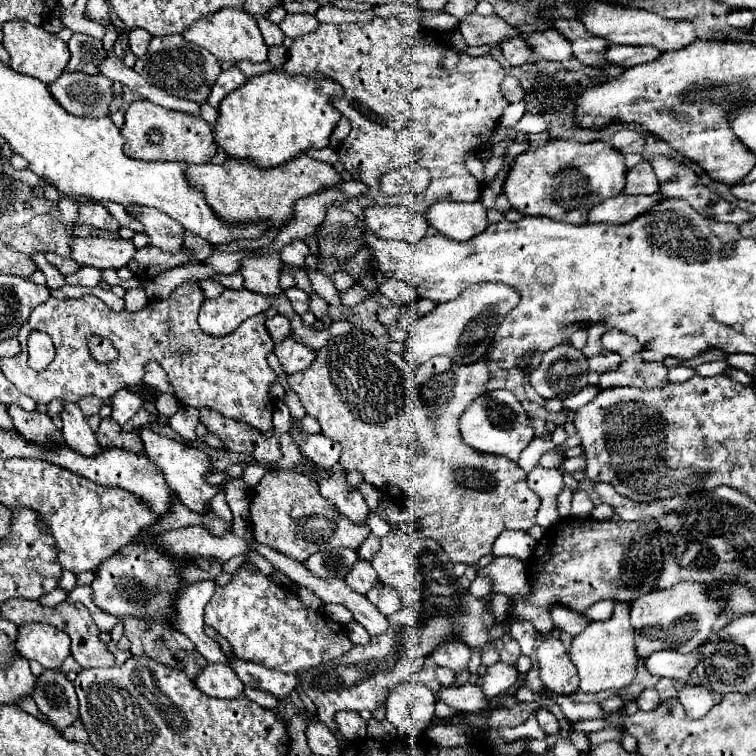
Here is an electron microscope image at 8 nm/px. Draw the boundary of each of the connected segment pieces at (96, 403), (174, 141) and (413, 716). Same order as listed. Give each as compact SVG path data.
M82 397L82 399L78 401L78 407L82 409L82 413L84 413L86 417L96 415L96 413L102 409L102 405L104 405L104 401L98 399L98 397Z
M132 101L124 113L124 127L120 133L126 137L124 153L132 159L142 161L186 161L186 163L208 163L218 145L212 135L212 127L202 117L188 113L170 111L150 101Z
M416 681L396 685L386 699L386 719L398 733L424 733L434 719L434 693Z

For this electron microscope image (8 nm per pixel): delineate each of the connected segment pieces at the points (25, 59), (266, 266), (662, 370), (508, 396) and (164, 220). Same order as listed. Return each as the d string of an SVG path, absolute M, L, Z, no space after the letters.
M8 21L8 23L4 23L2 33L4 33L2 45L10 53L10 67L16 69L18 73L36 77L44 83L52 83L66 69L66 65L70 61L66 43L62 39L58 39L56 35L44 31L42 27L36 27L26 21Z
M246 257L242 261L240 273L244 275L244 287L248 291L274 297L280 295L280 257Z
M640 357L626 359L620 369L600 375L600 387L664 387L668 383L668 369L664 363L646 363Z
M490 391L478 397L460 417L460 433L464 441L480 451L492 455L504 455L510 461L518 461L520 453L534 439L534 427L522 407L522 403L510 391Z
M140 207L136 211L140 213L140 223L146 227L146 235L150 237L154 247L168 253L176 253L184 247L186 229L178 221L150 207Z

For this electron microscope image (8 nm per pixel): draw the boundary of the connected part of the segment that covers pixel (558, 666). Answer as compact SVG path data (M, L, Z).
M540 643L536 649L540 677L544 687L554 695L570 695L578 689L576 667L572 665L562 643Z

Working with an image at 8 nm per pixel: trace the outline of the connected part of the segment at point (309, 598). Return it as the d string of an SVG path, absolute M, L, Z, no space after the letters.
M298 587L298 597L302 599L302 603L308 607L308 609L312 609L312 611L318 611L318 609L322 609L322 601L316 597L316 593L312 593L310 589L306 589L306 587Z

